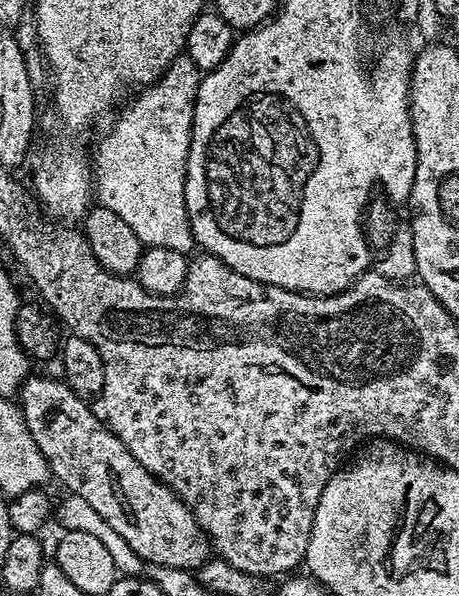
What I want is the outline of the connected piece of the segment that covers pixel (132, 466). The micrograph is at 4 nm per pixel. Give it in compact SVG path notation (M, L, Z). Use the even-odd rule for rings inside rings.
M29 376L21 386L19 405L31 432L31 440L39 444L39 452L43 452L47 460L50 475L54 479L58 478L66 486L65 490L69 494L87 500L88 504L103 516L103 520L119 536L123 536L123 540L145 564L196 571L197 566L208 560L209 554L211 558L211 547L205 529L198 524L193 513L181 503L175 491L159 481L154 474L147 472L147 468L143 468L139 460L131 456L129 449L110 432L109 427L99 417L98 411L93 411L89 407L92 405L86 399L80 398L60 377Z

